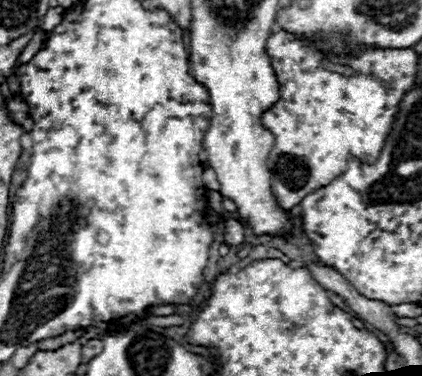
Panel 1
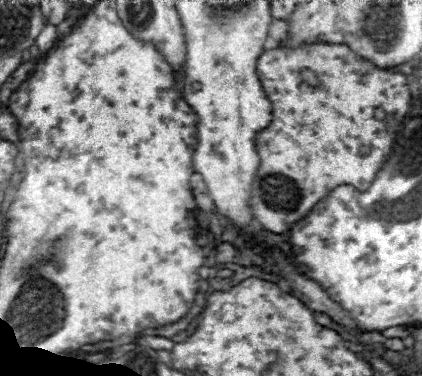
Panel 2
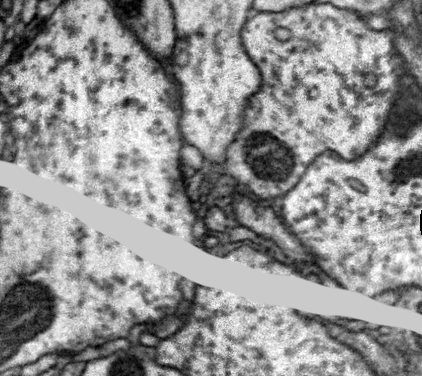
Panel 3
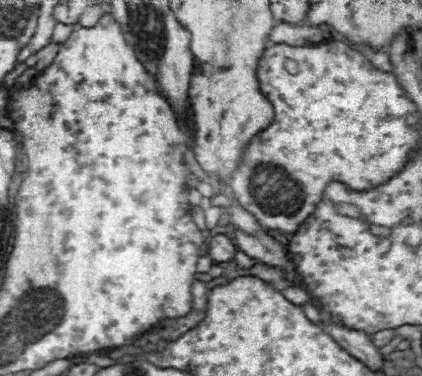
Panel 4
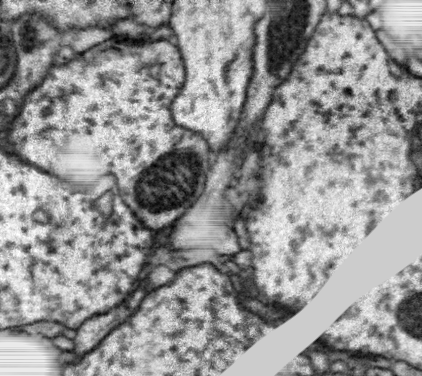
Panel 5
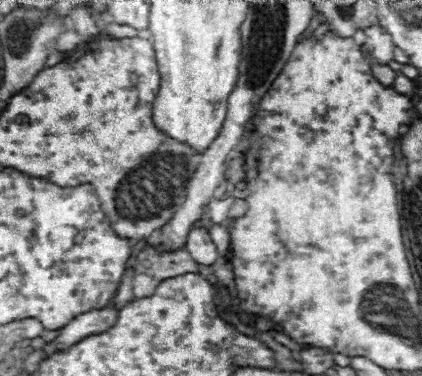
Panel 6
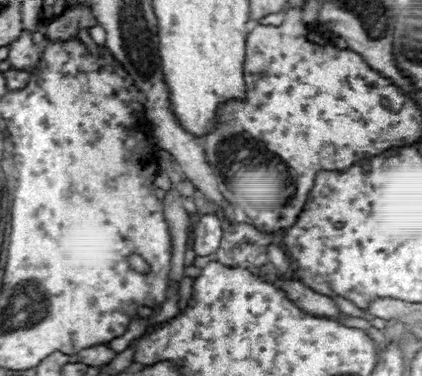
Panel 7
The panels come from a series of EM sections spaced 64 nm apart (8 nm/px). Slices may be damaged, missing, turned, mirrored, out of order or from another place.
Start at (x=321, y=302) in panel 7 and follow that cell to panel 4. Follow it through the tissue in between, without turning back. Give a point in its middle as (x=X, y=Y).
(x=358, y=344)

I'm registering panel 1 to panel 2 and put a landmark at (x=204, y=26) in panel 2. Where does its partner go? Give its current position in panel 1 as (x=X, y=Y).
(x=213, y=4)

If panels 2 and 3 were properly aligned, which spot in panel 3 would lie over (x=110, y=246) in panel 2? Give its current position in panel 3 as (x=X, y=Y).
(x=95, y=246)

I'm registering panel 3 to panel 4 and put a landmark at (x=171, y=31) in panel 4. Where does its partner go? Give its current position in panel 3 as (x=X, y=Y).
(x=155, y=2)

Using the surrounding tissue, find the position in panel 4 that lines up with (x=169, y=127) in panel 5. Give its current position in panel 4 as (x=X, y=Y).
(x=272, y=133)

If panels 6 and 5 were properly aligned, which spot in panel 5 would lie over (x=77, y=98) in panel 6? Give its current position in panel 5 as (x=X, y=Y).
(x=97, y=95)

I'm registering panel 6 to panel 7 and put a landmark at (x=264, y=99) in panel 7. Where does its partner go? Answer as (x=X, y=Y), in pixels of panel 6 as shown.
(x=139, y=111)

